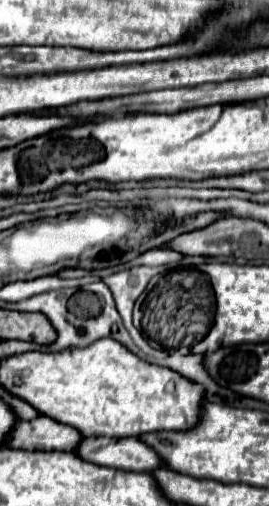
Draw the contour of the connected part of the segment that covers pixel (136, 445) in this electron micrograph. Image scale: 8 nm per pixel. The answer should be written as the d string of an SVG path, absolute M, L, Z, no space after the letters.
M81 437L75 455L89 463L103 467L117 467L125 471L153 471L163 467L161 459L139 439L109 439L109 437Z

